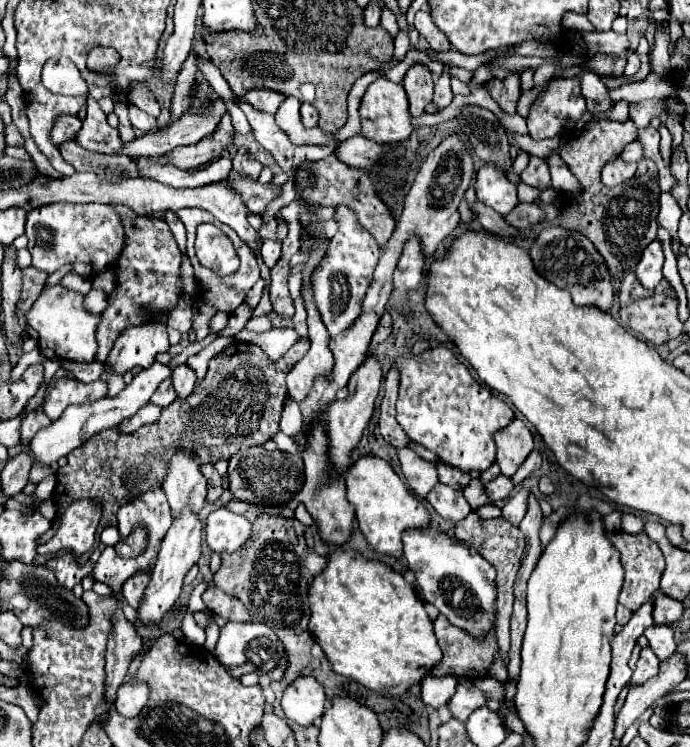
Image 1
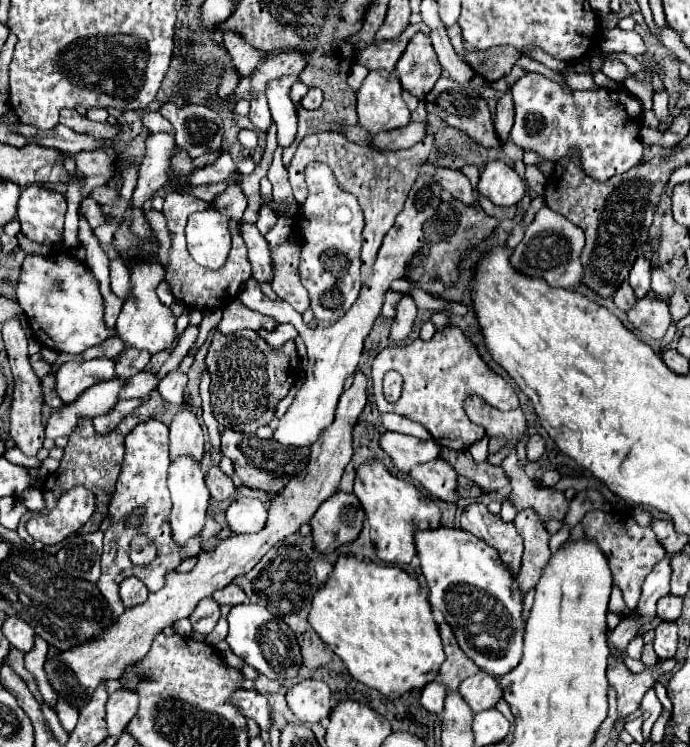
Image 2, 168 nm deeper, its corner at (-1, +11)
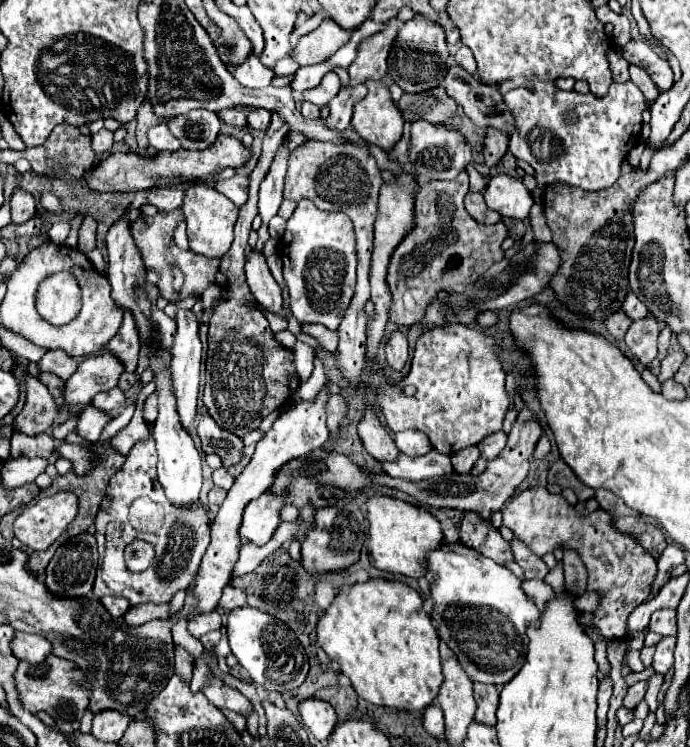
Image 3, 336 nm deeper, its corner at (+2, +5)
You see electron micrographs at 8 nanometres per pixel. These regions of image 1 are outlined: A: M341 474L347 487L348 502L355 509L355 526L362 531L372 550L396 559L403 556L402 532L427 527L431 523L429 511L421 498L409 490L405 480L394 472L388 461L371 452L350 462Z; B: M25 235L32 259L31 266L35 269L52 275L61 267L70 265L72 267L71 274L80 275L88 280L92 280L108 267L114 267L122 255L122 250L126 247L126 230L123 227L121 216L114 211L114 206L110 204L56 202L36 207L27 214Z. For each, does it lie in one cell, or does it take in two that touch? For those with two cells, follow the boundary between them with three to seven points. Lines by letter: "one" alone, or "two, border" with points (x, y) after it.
A: one
B: one

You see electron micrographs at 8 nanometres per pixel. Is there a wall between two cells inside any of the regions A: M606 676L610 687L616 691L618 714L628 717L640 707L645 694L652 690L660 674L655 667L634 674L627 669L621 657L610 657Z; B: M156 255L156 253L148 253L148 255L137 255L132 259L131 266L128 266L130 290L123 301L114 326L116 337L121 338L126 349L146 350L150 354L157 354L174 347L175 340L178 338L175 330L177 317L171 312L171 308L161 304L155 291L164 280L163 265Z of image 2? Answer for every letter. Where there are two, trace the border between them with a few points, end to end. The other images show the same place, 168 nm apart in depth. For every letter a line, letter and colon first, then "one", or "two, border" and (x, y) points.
A: one
B: one

